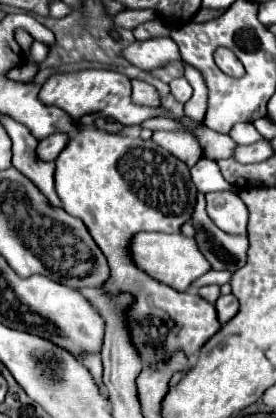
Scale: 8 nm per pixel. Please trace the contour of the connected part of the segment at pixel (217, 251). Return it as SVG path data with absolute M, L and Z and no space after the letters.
M202 193L198 195L192 223L196 229L194 239L202 247L202 253L210 261L212 269L236 271L246 265L248 237L230 237L228 233L222 233L206 215L206 203Z

